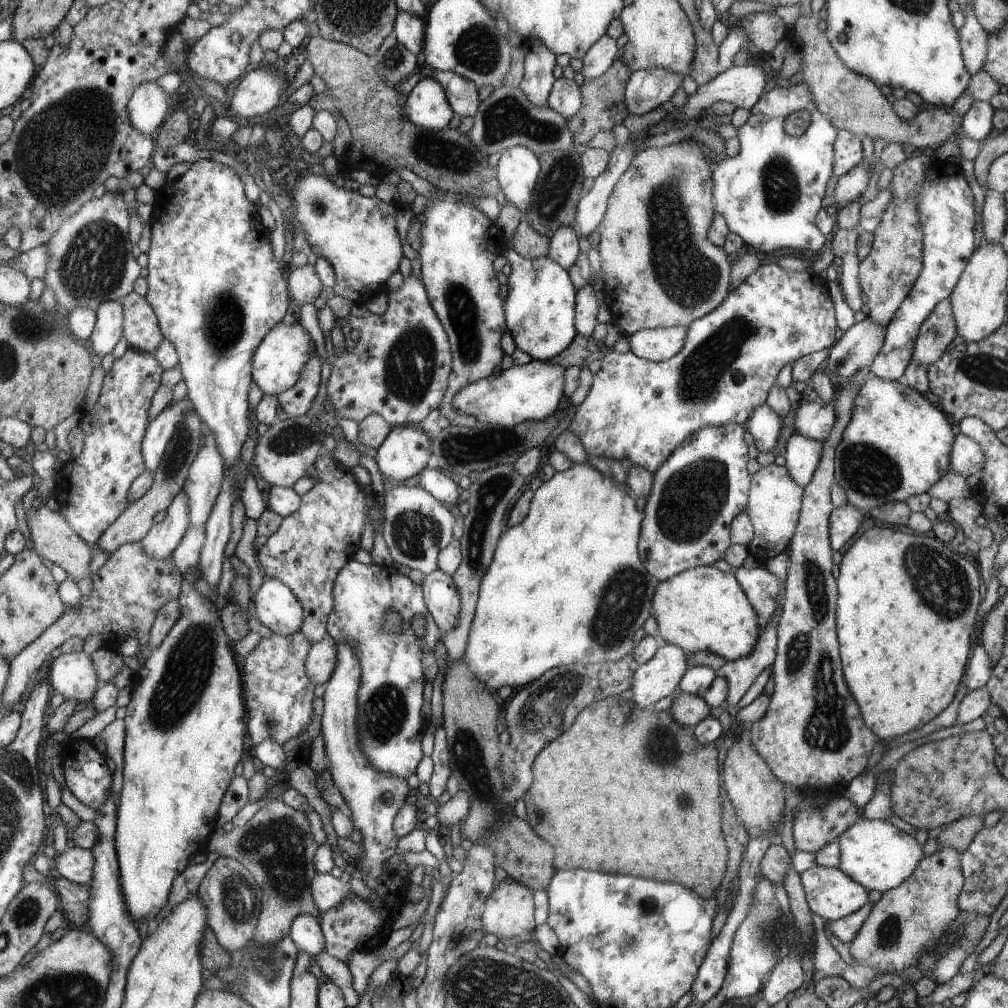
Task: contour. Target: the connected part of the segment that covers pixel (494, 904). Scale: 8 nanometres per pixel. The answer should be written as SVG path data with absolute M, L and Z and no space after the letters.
M502 880L485 902L481 931L492 934L498 941L516 936L527 939L535 928L533 900L525 886L511 880Z

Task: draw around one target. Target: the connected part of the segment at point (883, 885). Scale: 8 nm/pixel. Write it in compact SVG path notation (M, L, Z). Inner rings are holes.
M859 818L837 840L839 865L837 868L865 891L883 893L896 888L908 878L921 859L921 846L890 823Z

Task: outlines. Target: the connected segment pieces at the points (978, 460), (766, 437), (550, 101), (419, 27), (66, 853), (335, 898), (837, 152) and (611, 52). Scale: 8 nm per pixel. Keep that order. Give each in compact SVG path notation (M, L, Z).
M957 434L949 450L948 471L963 478L976 474L982 466L983 456L974 441Z
M765 403L752 411L747 422L747 431L753 437L757 451L767 452L774 448L779 431L785 422L779 419Z
M563 77L555 79L545 106L558 113L563 119L571 117L581 107L579 87L573 80L566 80Z
M399 11L392 27L392 34L402 46L416 56L422 48L424 22L419 19L419 15Z
M74 846L64 850L51 862L52 872L75 883L89 883L96 866L92 850Z
M316 873L310 888L313 903L320 914L337 909L351 892L348 882L341 882L340 878L333 878L329 873Z
M840 129L833 150L833 176L841 177L851 171L861 160L861 138Z
M607 35L603 36L580 59L583 64L580 73L583 75L584 80L599 77L618 58L619 49L617 49L615 41Z

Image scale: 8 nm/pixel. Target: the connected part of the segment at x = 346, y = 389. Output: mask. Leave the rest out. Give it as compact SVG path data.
M409 274L403 284L392 292L386 291L386 310L380 316L369 315L363 318L347 315L336 318L334 325L341 329L347 323L349 328L359 332L359 339L351 352L337 354L331 366L326 394L334 409L333 416L359 423L369 414L379 414L390 426L393 424L420 424L429 410L440 406L443 392L447 392L448 377L452 368L452 356L447 352L447 332L441 327L436 312L432 310L431 300L423 280Z

